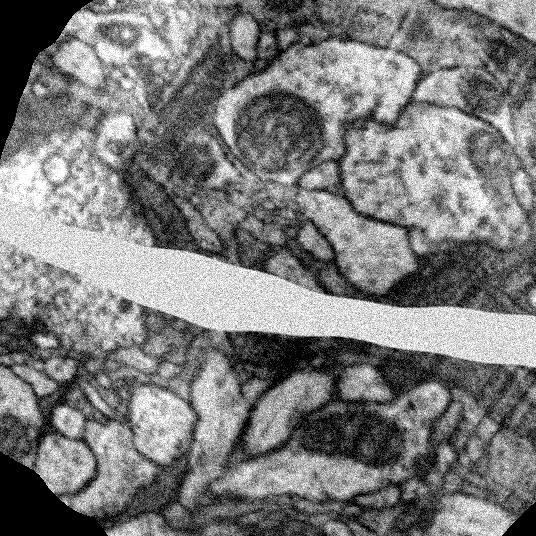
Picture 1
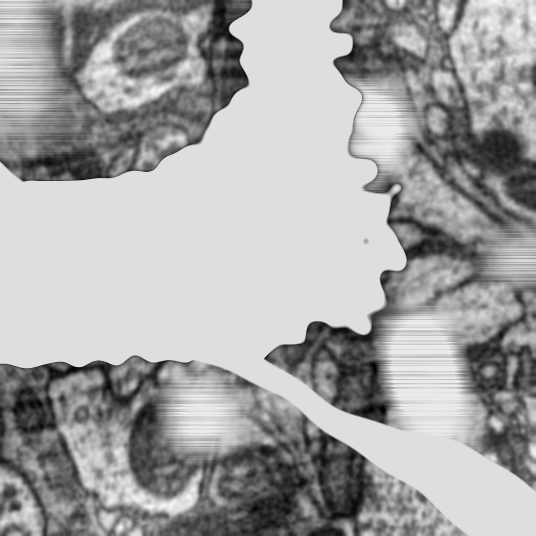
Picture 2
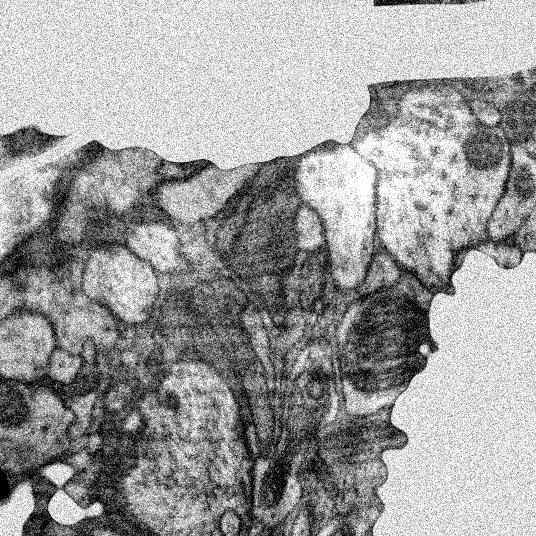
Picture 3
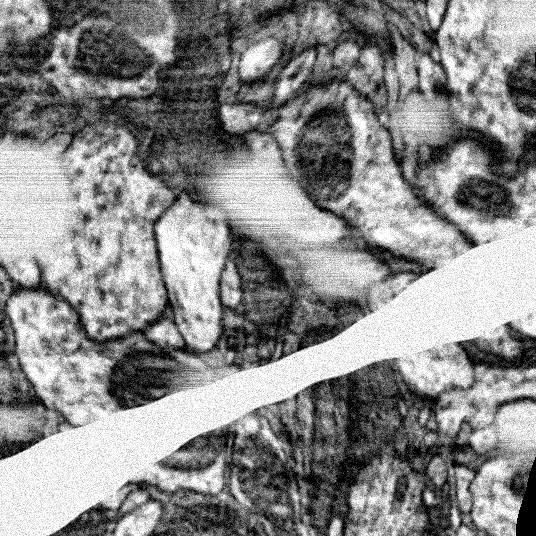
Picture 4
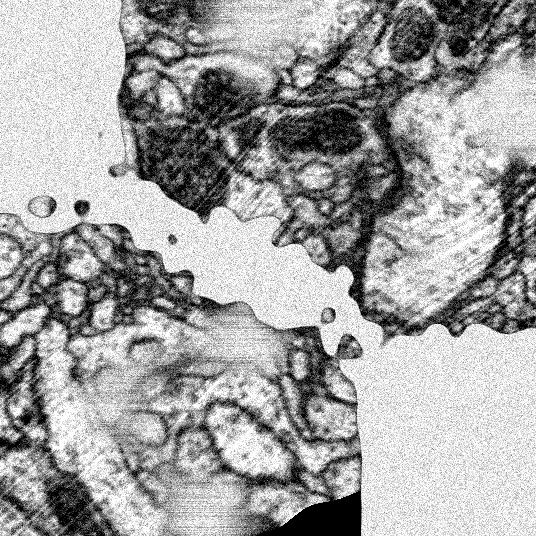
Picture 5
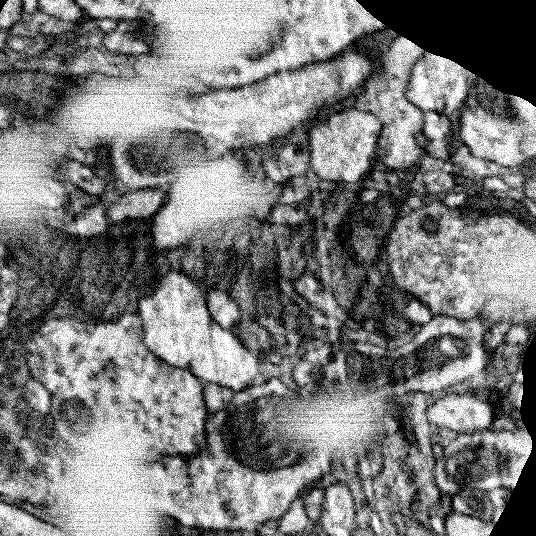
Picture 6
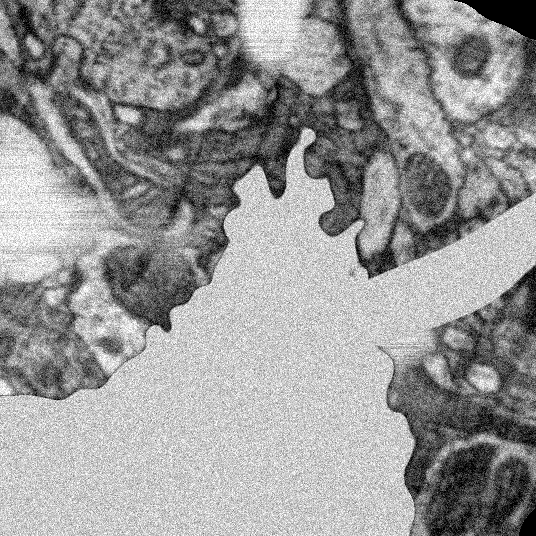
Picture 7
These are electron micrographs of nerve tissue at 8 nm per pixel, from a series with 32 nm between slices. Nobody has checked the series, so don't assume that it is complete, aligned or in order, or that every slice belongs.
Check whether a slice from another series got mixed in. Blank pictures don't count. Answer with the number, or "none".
5

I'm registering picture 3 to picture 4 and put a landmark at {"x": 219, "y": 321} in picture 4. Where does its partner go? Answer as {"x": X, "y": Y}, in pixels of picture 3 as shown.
{"x": 327, "y": 261}

